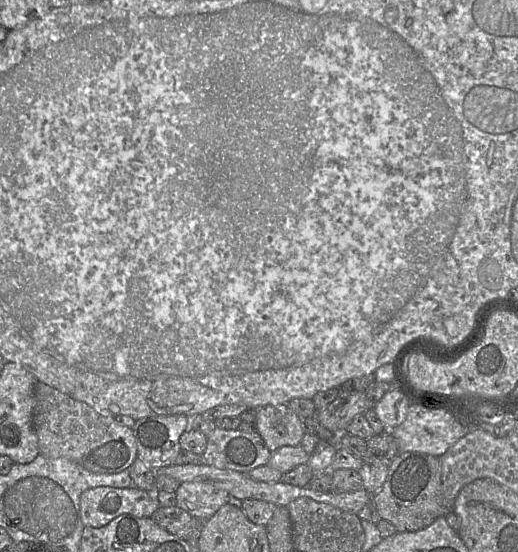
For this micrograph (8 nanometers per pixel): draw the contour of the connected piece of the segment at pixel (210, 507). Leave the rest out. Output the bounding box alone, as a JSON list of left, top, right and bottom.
[175,482,231,521]

